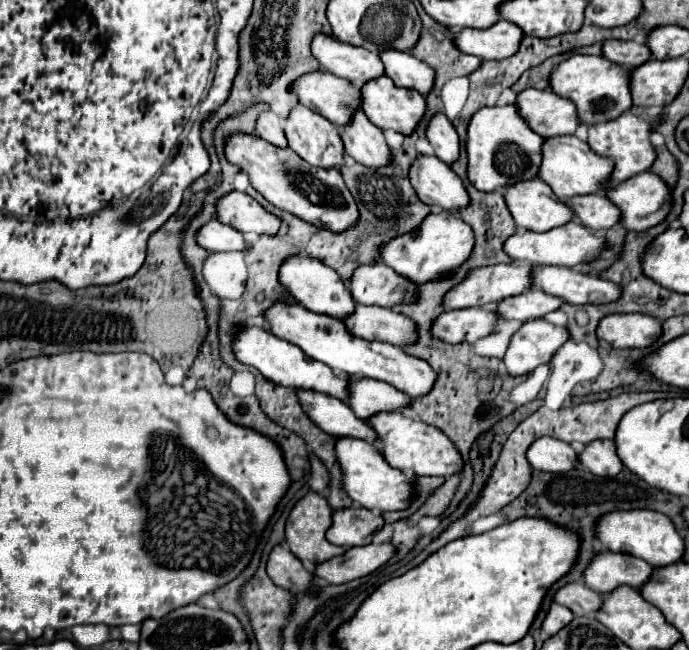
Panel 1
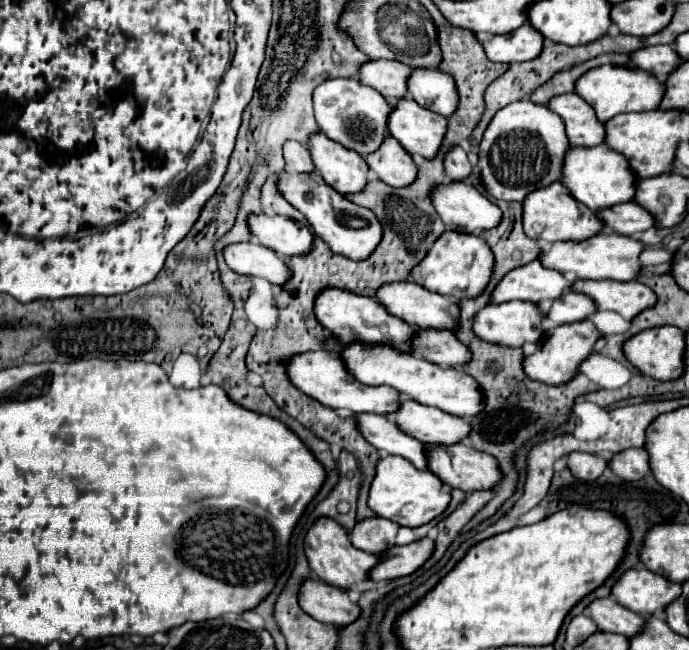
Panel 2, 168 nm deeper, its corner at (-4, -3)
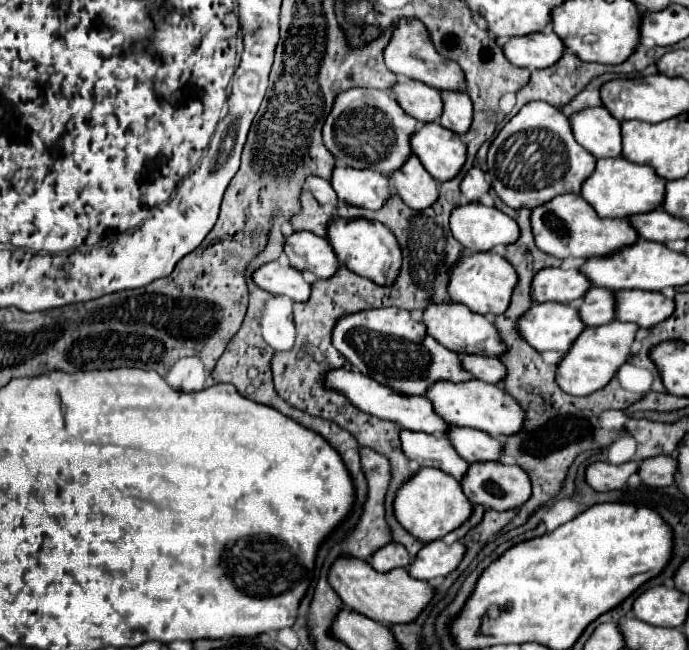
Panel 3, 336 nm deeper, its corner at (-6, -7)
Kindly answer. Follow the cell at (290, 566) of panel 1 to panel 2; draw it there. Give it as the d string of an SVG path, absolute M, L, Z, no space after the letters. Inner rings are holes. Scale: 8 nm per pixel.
M307 579L301 585L299 605L313 619L333 627L347 627L361 615L361 607L349 599L347 591L321 585L317 579Z

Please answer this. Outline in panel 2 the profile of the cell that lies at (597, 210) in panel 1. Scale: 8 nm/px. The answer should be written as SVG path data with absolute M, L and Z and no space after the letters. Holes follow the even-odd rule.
M621 203L609 209L601 209L599 217L609 229L615 229L621 235L633 235L633 233L643 233L651 227L657 225L655 217L645 211L639 203Z

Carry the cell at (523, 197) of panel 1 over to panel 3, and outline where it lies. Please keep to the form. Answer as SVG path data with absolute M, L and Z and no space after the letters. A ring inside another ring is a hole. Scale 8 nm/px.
M573 193L557 195L541 207L535 207L531 211L531 229L537 247L557 259L565 259L569 255L579 259L595 257L601 253L609 255L615 249L637 241L637 233L633 227L629 227L627 219L603 219L593 211L593 207L589 207L589 203L585 203L581 195Z

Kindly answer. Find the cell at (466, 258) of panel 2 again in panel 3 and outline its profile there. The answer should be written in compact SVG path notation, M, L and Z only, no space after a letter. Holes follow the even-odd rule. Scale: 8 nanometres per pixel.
M483 251L483 253L461 253L457 263L449 269L449 283L447 283L447 293L453 301L467 305L473 313L479 315L499 315L507 309L509 299L511 299L511 291L517 283L517 273L513 271L511 263L501 257L495 255L491 251Z

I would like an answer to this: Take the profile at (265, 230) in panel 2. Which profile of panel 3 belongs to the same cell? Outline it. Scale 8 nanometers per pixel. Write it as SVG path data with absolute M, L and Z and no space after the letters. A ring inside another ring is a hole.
M295 231L293 235L285 237L283 251L289 257L291 267L299 271L311 271L321 279L331 277L339 267L329 241L309 231Z

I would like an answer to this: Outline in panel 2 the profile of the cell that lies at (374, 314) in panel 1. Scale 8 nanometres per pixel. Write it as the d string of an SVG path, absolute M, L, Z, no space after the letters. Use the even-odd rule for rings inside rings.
M419 329L411 343L413 349L421 353L423 359L437 363L441 367L467 365L467 361L471 361L469 347L465 347L451 331Z

